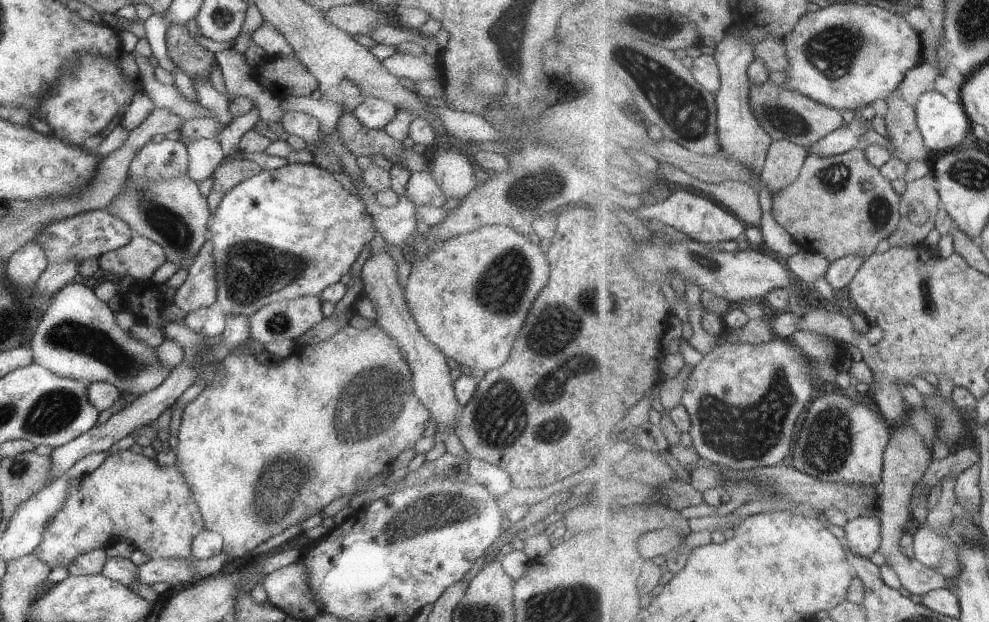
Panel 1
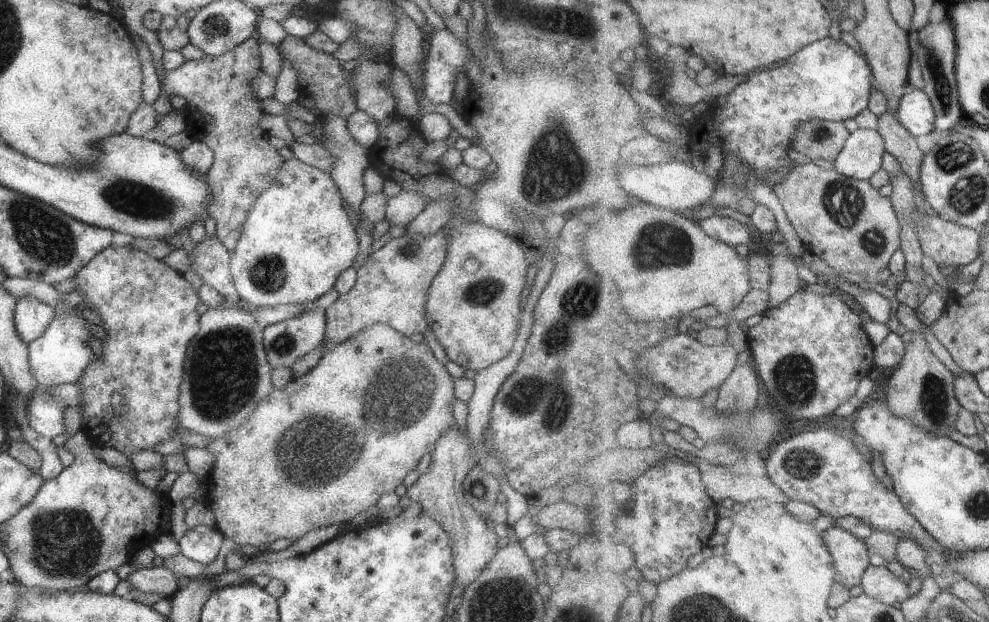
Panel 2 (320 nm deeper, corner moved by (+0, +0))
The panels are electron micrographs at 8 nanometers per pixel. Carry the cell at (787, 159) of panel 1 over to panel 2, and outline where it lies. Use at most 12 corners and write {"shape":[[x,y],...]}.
{"shape":[[775,244],[770,261],[769,310],[804,286],[784,244]]}

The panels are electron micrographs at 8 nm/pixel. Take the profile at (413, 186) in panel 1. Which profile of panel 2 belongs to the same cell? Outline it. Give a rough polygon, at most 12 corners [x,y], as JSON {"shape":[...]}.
{"shape":[[401,189],[386,200],[384,220],[405,227],[427,199]]}

